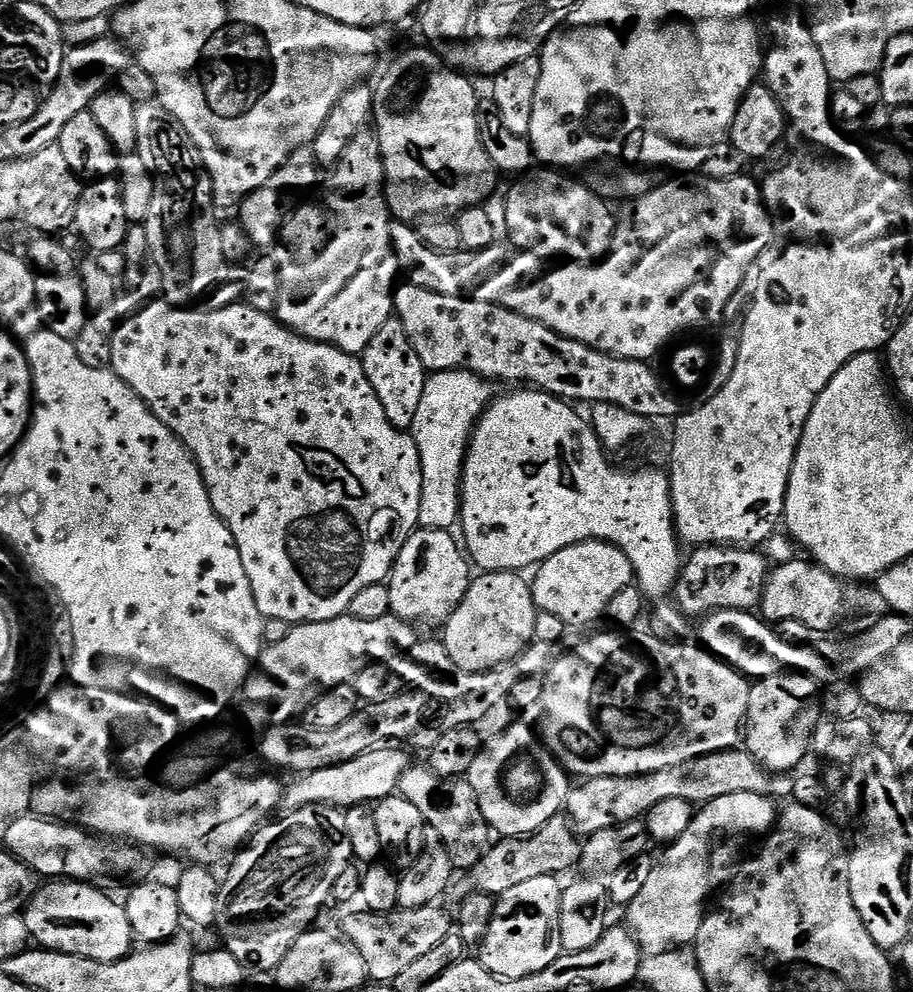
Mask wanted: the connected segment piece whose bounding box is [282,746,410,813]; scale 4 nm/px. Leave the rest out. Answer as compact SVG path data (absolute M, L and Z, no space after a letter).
M381 746L362 753L352 761L299 775L294 784L284 790L282 808L285 813L305 808L308 804L331 804L347 810L356 804L372 804L386 799L399 789L402 774L410 767L410 760L400 746Z

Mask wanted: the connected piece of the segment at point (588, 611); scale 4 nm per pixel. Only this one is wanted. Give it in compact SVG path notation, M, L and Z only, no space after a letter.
M587 540L566 546L566 550L558 550L558 554L543 560L534 575L536 577L531 577L530 583L537 609L555 614L566 626L572 627L573 624L576 628L603 617L618 590L626 590L634 584L630 558L626 558L619 544L605 540Z

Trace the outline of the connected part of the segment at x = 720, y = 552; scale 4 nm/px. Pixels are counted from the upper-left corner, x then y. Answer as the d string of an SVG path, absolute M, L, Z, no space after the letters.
M705 544L689 552L692 553L687 553L674 589L674 604L687 617L703 618L724 608L739 612L759 609L770 575L770 563L760 550L752 546Z

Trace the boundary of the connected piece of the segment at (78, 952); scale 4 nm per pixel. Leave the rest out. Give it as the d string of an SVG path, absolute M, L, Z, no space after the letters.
M60 878L41 886L23 913L33 941L51 952L65 952L103 964L123 960L134 948L134 933L128 910L121 901L119 904L111 900L100 888L103 887L92 882Z

